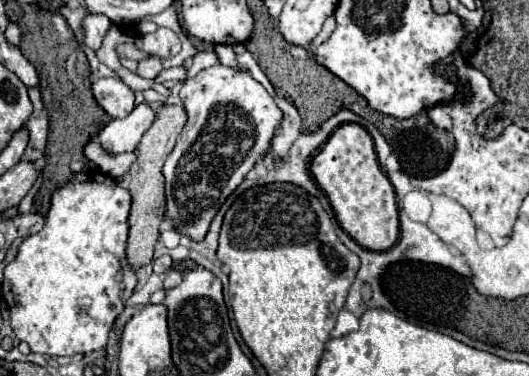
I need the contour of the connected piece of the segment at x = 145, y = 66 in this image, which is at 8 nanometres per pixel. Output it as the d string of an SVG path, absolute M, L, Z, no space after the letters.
M145 58L137 64L137 74L141 78L151 78L153 80L161 70L163 70L163 66L161 66L159 58Z

